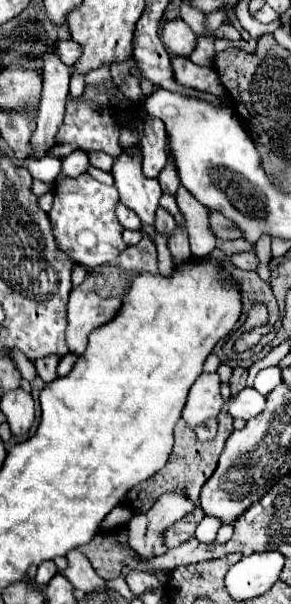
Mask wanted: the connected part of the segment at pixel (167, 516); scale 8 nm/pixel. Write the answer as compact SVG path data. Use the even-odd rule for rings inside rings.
M174 490L174 494L164 494L144 516L136 514L126 524L130 548L140 558L154 558L164 554L168 550L164 544L164 530L168 530L194 508L196 506L190 506L190 502L182 498L180 490Z

